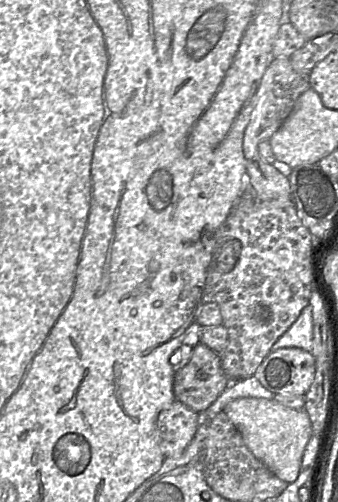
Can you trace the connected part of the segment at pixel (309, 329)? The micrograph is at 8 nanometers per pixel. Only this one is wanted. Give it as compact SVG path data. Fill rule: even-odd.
M308 304L292 326L274 343L271 352L291 347L312 352L313 337L312 306Z

